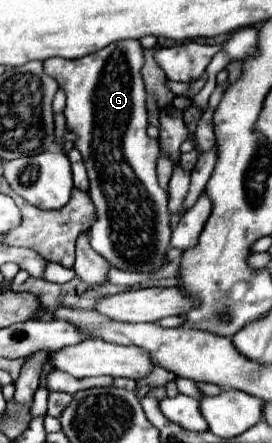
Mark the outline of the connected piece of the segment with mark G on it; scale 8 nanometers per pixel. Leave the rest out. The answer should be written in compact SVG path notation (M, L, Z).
M129 39L129 41L115 41L113 45L107 45L105 49L85 55L81 59L73 59L73 61L65 61L63 58L51 58L43 61L43 69L45 73L49 73L57 83L59 89L65 91L67 95L67 109L65 109L65 119L67 119L67 131L73 131L77 135L75 147L81 151L83 155L83 163L87 167L87 175L89 175L89 195L95 203L97 209L97 221L91 225L89 233L89 241L91 247L95 247L95 251L99 255L103 255L113 267L125 269L125 271L145 271L151 273L155 269L159 269L165 263L165 251L169 247L171 241L171 227L169 227L169 209L167 209L167 193L159 187L157 183L157 173L155 173L155 165L157 165L157 157L159 157L159 141L147 135L147 125L149 125L149 111L147 111L147 91L145 91L145 83L141 77L141 67L143 67L143 47L137 39Z

